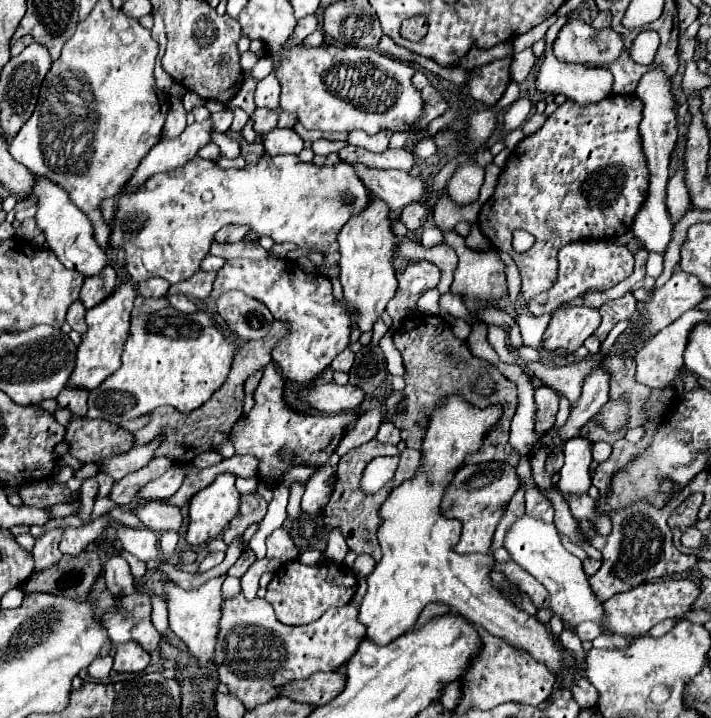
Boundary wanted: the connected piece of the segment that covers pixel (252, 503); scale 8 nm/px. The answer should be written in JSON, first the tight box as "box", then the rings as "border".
{"box":[222,494,268,544],"border":[[[260,494],[242,496],[240,516],[236,516],[236,518],[230,522],[230,526],[228,526],[228,530],[224,532],[222,540],[224,540],[226,544],[230,544],[232,538],[238,536],[238,534],[242,534],[250,524],[260,522],[260,520],[264,518],[264,514],[266,514],[266,508],[268,508],[268,504],[266,504],[266,500],[264,500]]]}

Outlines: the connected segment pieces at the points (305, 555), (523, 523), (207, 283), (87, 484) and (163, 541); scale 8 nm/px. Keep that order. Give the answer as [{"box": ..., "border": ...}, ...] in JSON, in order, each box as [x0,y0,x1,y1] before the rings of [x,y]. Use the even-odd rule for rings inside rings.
[{"box":[298,550,326,566],"border":[[[304,550],[304,552],[300,552],[298,560],[306,566],[320,566],[322,562],[326,562],[324,554],[320,550]]]},{"box":[506,516,614,636],"border":[[[522,516],[516,520],[506,534],[506,550],[510,552],[512,560],[520,564],[526,572],[530,572],[550,594],[550,608],[554,614],[558,614],[566,624],[576,626],[580,622],[594,622],[600,626],[604,636],[614,636],[608,630],[604,606],[596,598],[594,590],[588,584],[588,576],[582,570],[582,560],[572,556],[560,542],[558,530],[554,524],[544,524],[542,520]]]},{"box":[166,272,216,300],"border":[[[196,272],[192,278],[170,286],[166,296],[170,298],[170,296],[176,296],[176,294],[184,294],[184,296],[190,296],[190,298],[204,300],[204,298],[208,298],[208,294],[212,290],[214,276],[216,276],[216,272]]]},{"box":[76,476,99,524],"border":[[[93,476],[84,480],[80,490],[80,501],[82,505],[76,516],[85,524],[88,524],[91,521],[91,514],[95,503],[94,497],[96,496],[99,490],[99,484],[96,480],[96,477]]]},{"box":[159,531,179,560],"border":[[[174,531],[162,532],[159,537],[159,547],[162,550],[164,559],[169,560],[176,551],[179,541],[179,534]]]}]

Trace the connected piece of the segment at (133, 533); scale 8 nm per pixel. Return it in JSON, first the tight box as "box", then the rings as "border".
{"box":[112,522,162,560],"border":[[[112,522],[116,524],[116,536],[118,540],[122,542],[122,548],[130,554],[134,554],[138,560],[162,560],[160,558],[160,548],[158,548],[158,536],[148,530],[148,528],[130,528],[130,526],[124,526],[120,522]]]}

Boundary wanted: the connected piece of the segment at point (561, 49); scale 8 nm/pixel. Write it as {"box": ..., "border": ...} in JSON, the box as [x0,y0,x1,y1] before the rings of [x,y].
{"box":[554,20,624,64],"border":[[[568,20],[554,40],[554,56],[568,64],[612,64],[624,52],[624,38],[612,26],[596,30],[582,20]]]}

